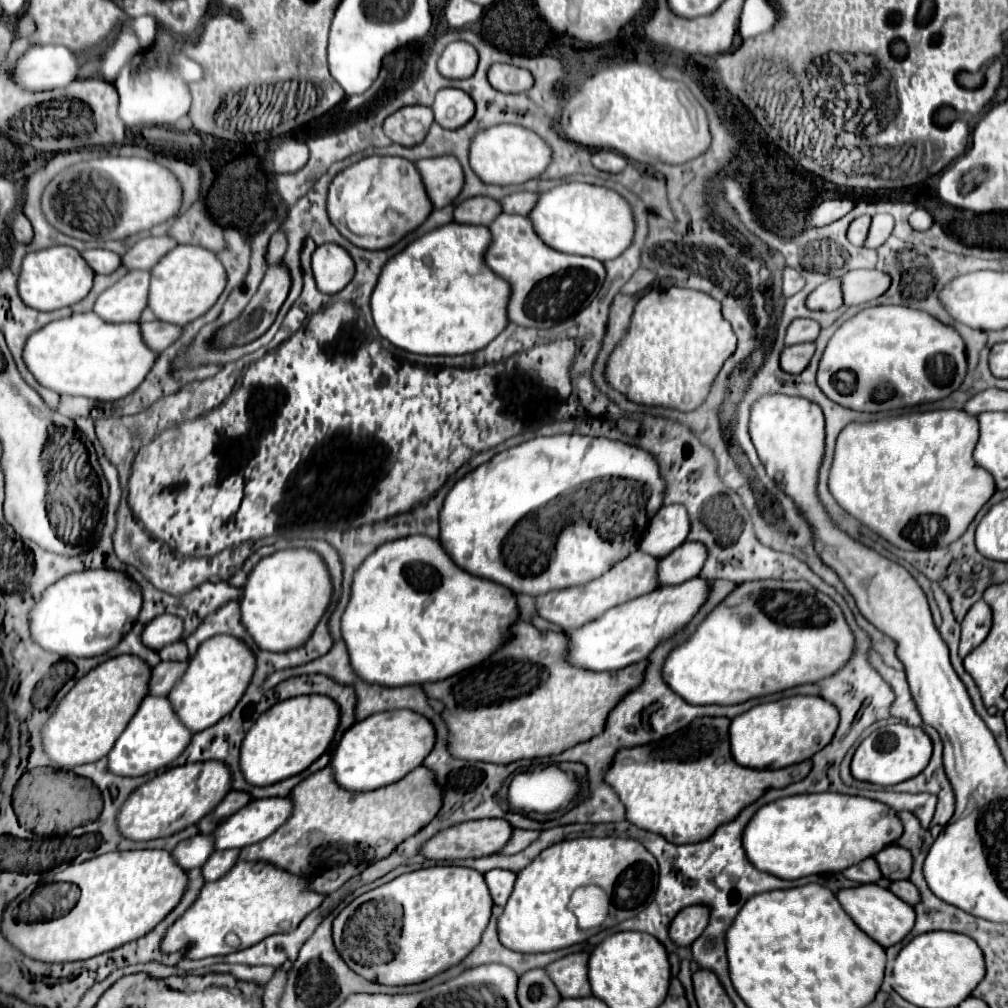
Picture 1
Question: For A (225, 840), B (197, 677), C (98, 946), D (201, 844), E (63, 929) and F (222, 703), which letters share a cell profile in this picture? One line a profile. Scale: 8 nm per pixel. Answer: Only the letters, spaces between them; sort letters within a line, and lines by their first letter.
A
B F
C E
D

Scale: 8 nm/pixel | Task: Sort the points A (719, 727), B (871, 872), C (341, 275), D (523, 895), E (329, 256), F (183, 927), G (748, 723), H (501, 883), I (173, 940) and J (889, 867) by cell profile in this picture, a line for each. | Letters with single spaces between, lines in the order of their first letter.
A
B
C E
D
F I
G
H
J

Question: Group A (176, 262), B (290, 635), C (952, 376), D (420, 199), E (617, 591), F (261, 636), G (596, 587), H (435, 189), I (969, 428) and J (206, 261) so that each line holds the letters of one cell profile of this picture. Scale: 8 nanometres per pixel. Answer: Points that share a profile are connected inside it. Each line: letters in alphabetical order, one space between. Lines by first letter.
A J
B F
C
D
E G
H
I

